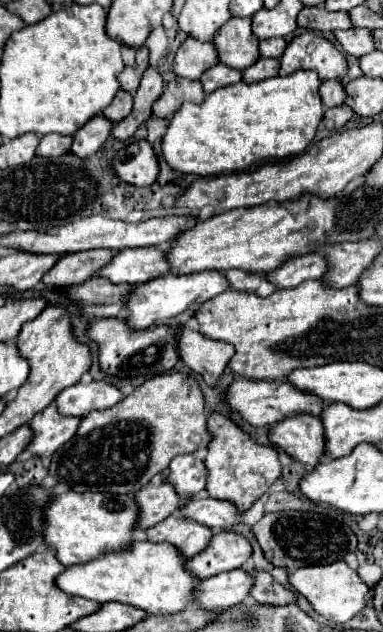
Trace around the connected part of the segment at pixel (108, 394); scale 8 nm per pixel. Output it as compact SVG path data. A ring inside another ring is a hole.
M80 381L78 385L72 385L64 389L56 397L58 411L64 415L74 415L74 417L84 417L94 409L108 409L124 399L124 393L104 381Z

